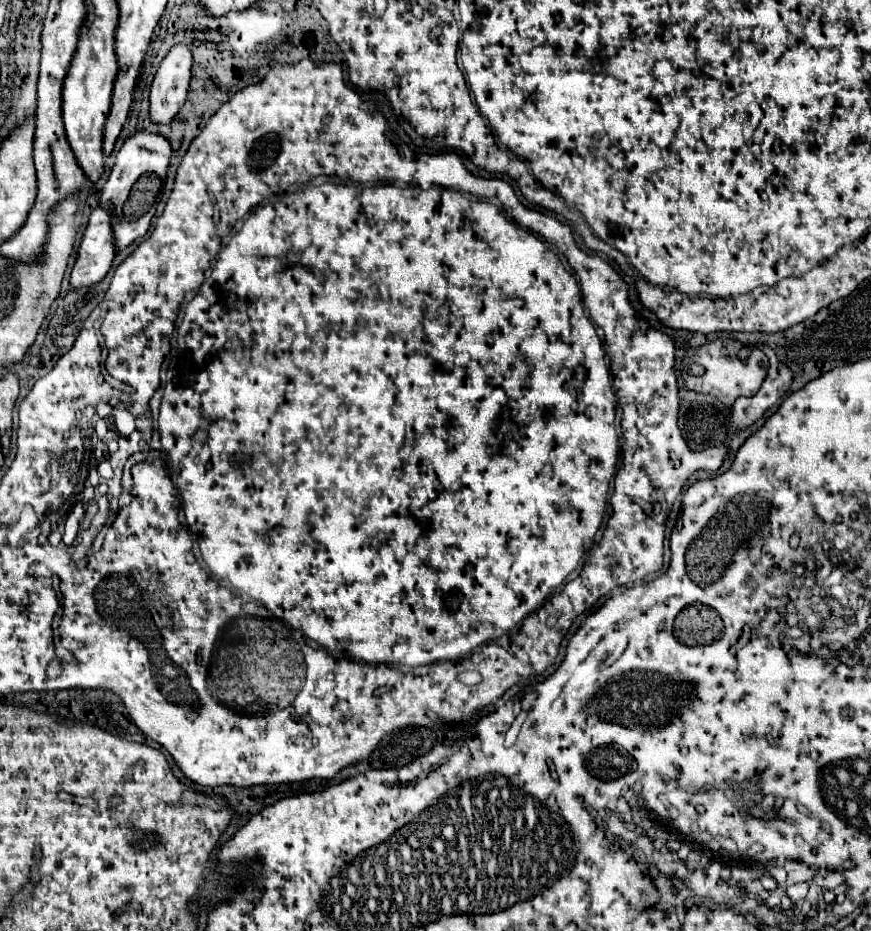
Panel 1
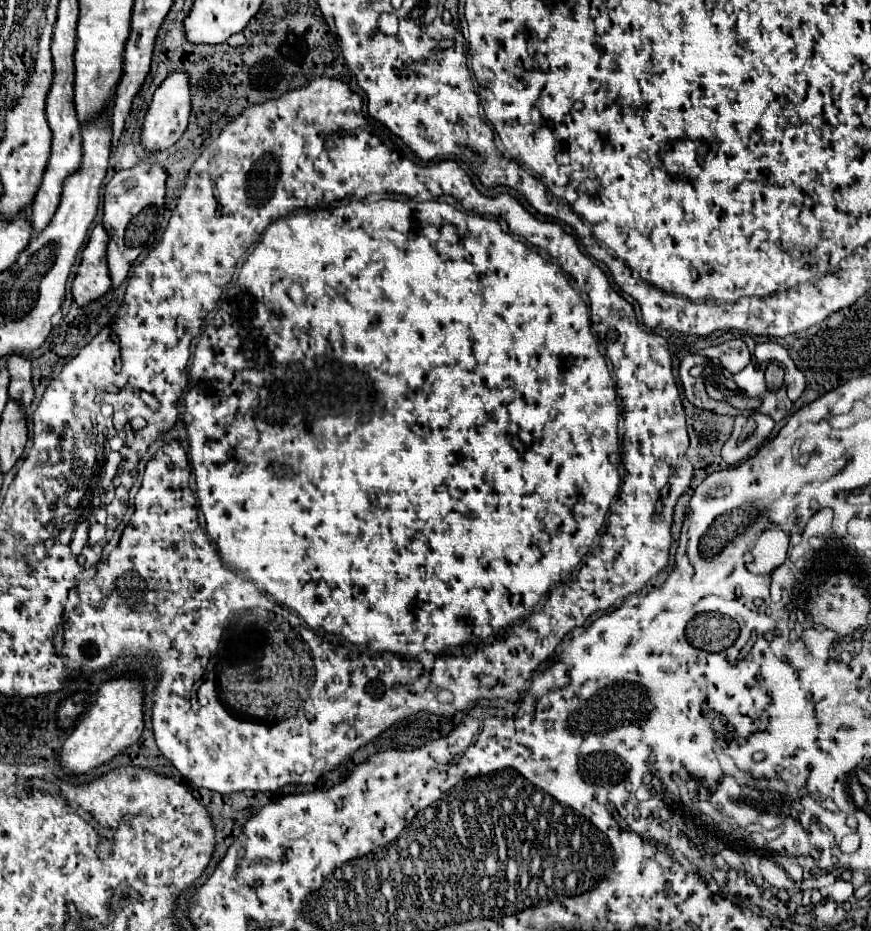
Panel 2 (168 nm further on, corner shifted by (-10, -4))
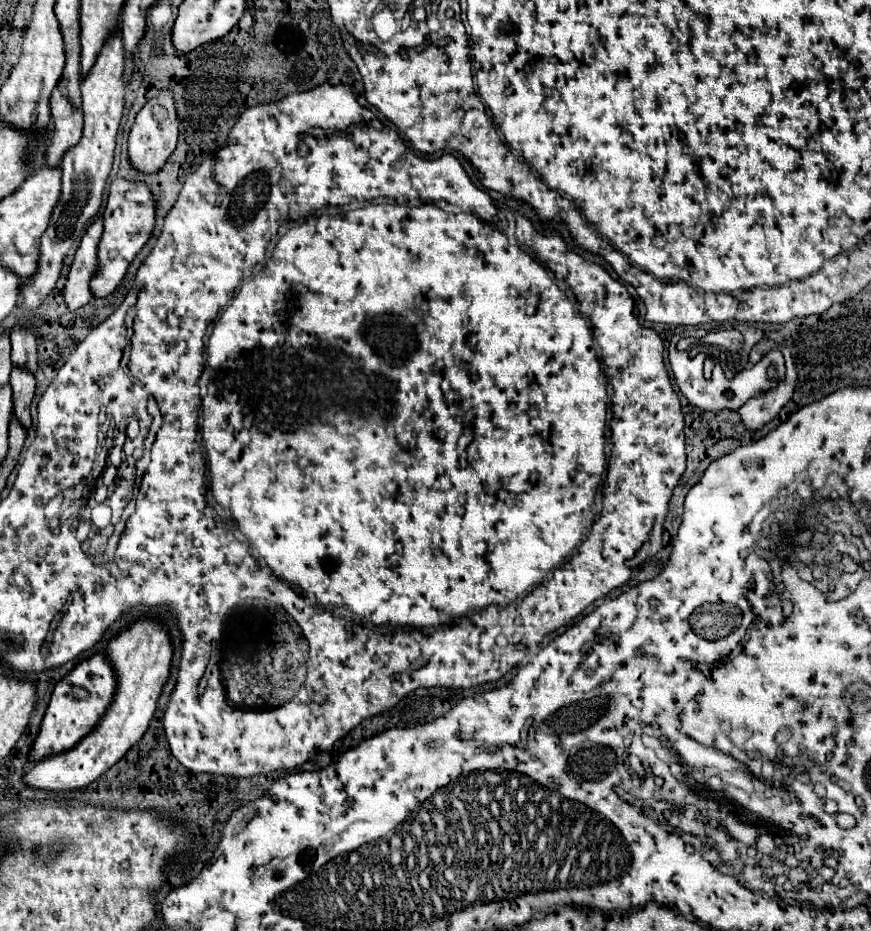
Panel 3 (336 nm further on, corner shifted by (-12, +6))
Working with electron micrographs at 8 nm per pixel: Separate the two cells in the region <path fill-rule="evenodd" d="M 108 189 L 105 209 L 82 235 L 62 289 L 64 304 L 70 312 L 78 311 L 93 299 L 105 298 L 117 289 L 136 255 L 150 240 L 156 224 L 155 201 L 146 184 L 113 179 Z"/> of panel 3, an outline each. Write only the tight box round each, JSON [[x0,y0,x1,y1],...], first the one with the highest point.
[[89,179,156,299],[62,215,104,312]]

